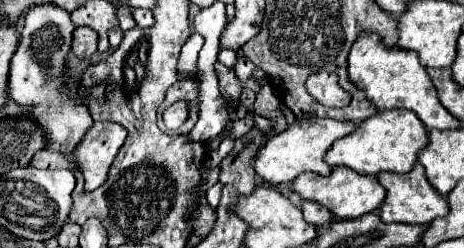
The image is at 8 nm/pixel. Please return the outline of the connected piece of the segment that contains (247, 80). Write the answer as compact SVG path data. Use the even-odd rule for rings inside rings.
M239 57L239 61L235 63L235 73L237 73L237 77L241 79L243 86L245 88L251 88L258 93L261 89L261 85L259 85L254 79L251 79L253 69L255 69L255 65L251 65L251 61L249 61L247 57Z

